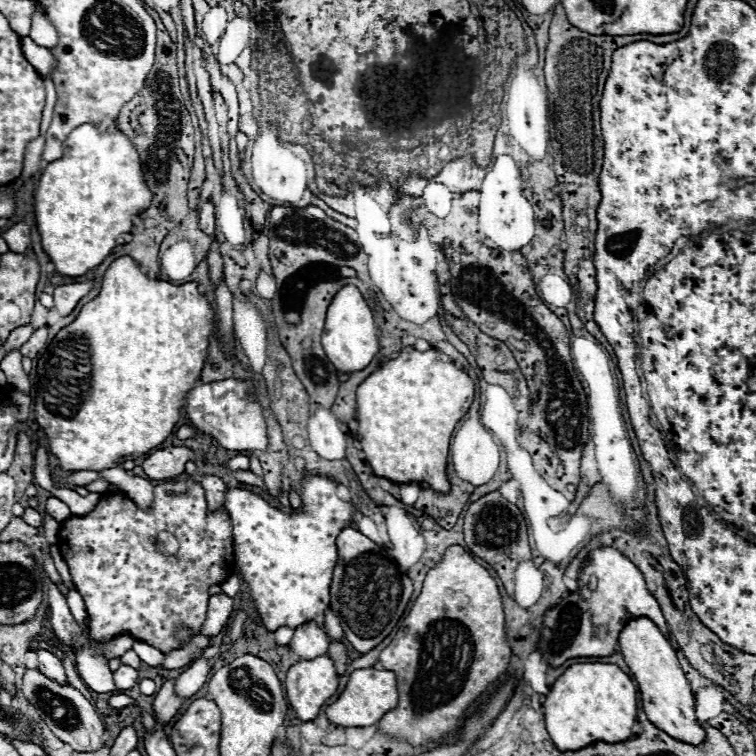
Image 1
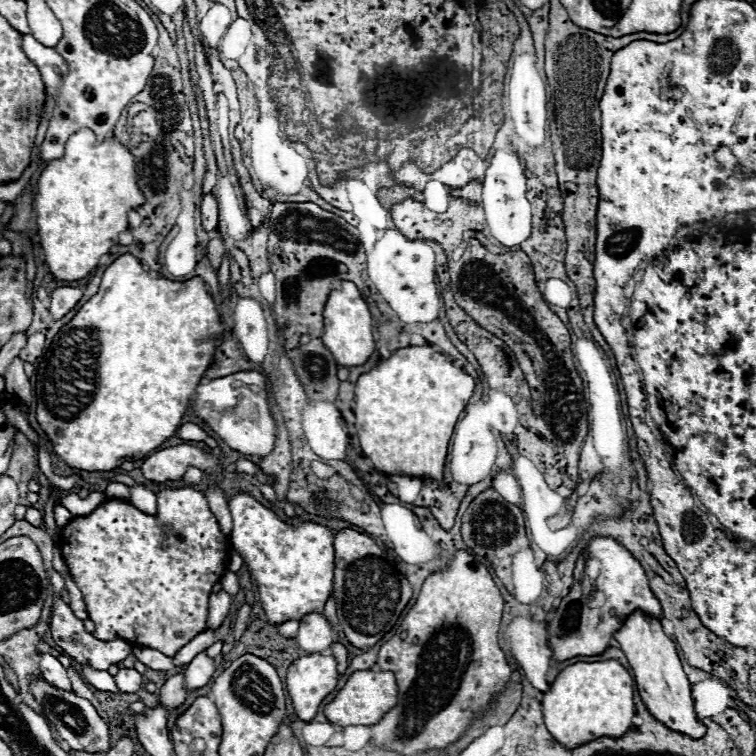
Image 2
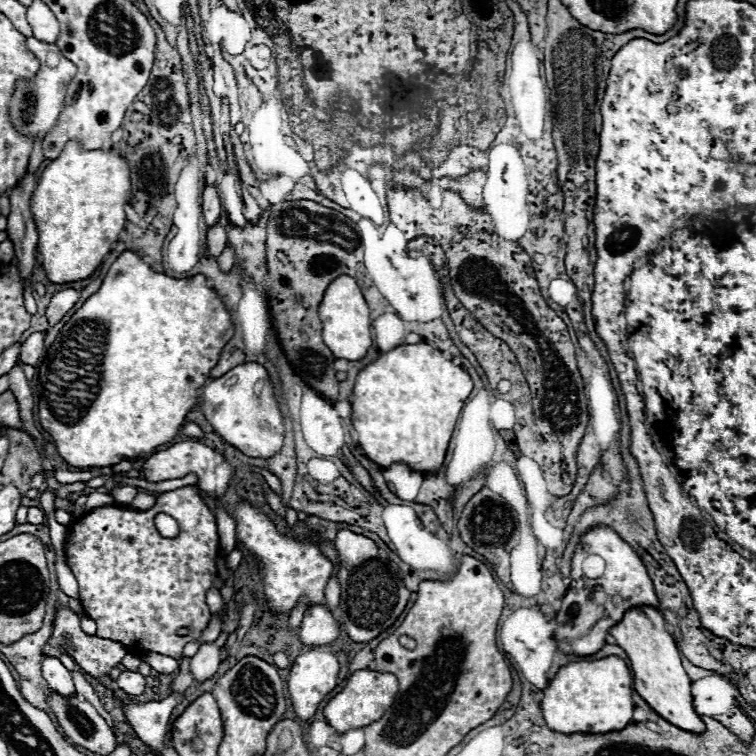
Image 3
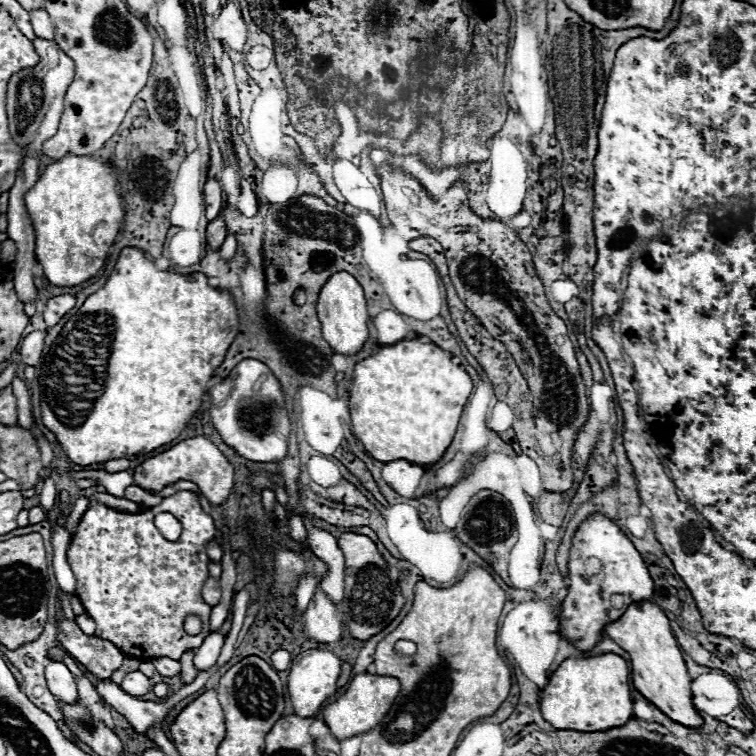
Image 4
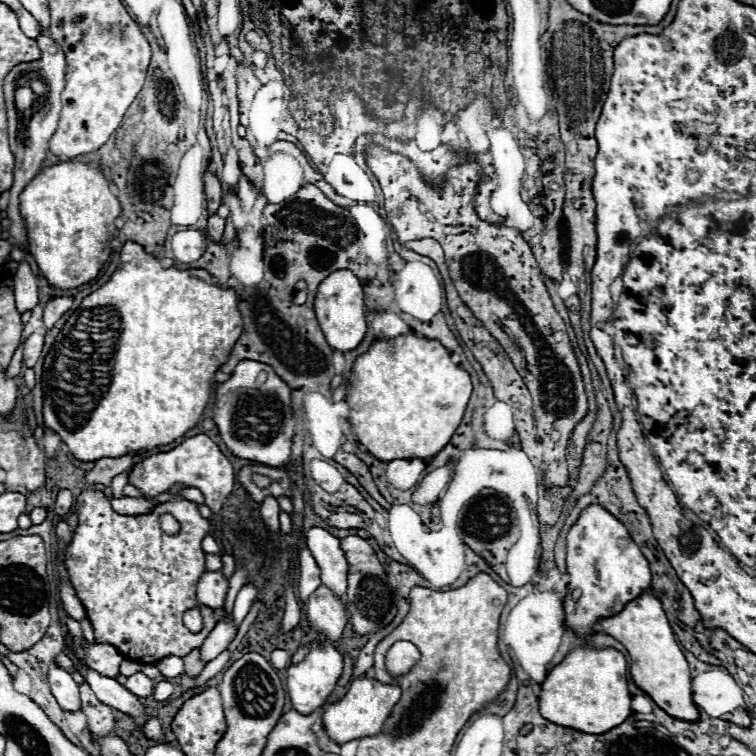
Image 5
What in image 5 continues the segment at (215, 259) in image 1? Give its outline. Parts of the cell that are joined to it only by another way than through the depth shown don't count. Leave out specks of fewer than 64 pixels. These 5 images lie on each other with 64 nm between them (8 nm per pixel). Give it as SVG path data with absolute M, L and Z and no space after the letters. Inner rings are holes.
M212 214L208 218L208 228L206 230L208 230L206 234L208 234L210 240L222 240L222 234L224 234L224 218L218 216L218 214Z

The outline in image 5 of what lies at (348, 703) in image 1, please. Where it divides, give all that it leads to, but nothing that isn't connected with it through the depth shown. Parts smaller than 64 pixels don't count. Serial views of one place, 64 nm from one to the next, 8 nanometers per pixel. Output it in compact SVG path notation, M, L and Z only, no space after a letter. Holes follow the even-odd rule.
M358 678L352 682L346 696L340 702L330 704L326 708L326 712L322 714L324 730L330 736L330 740L334 740L338 744L380 734L382 726L384 726L386 718L390 716L394 704L398 702L398 698L400 698L400 688L396 684L380 684L378 680Z

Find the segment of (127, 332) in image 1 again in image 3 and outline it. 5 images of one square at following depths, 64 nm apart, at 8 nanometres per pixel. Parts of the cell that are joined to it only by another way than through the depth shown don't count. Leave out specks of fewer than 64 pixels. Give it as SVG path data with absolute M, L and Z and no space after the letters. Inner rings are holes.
M124 250L118 260L110 266L100 290L92 294L84 306L64 324L54 344L48 348L44 362L38 370L38 392L40 392L40 424L42 428L52 436L56 442L56 448L60 456L76 466L76 468L108 468L122 458L134 458L140 454L152 454L158 446L170 442L184 426L186 414L196 406L198 402L198 390L206 384L210 378L210 370L218 364L218 358L222 354L222 348L230 338L234 336L234 322L230 312L226 310L222 298L206 284L206 276L196 274L192 278L172 278L160 272L154 272L136 252Z

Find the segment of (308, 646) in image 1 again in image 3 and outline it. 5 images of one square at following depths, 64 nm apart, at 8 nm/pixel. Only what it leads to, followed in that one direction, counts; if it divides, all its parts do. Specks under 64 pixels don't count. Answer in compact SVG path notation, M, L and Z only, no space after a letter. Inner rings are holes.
M314 604L304 612L304 620L300 626L300 640L304 644L312 646L332 644L338 638L338 634L340 626L324 604Z

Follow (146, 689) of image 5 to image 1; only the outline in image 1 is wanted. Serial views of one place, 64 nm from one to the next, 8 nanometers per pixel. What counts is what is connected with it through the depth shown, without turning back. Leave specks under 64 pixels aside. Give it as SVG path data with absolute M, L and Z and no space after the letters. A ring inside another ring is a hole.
M122 664L116 672L114 672L114 682L118 690L130 690L134 686L138 686L138 670L134 670L132 666Z

